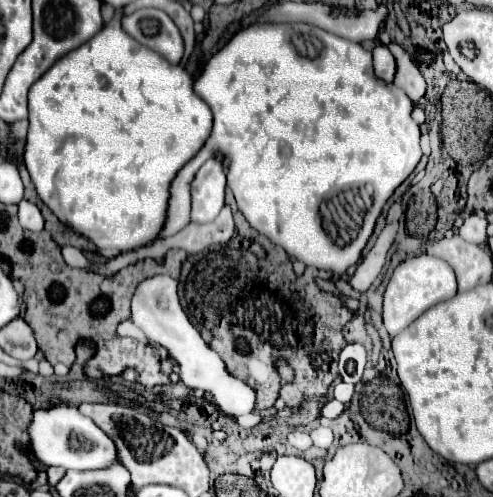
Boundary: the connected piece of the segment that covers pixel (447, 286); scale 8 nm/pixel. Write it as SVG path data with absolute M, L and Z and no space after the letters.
M417 255L411 259L405 259L403 263L397 265L397 269L393 271L385 293L383 293L383 325L389 331L391 337L395 337L397 333L401 333L405 327L409 327L419 315L423 315L429 307L453 297L457 293L457 281L455 281L455 273L453 269L437 259L437 257L429 257L429 255Z

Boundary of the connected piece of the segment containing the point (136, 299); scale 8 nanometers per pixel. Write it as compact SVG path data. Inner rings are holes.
M145 279L137 285L131 299L131 319L147 335L149 341L165 347L179 367L179 379L193 389L195 379L217 379L217 371L227 371L221 357L203 341L201 333L183 313L173 279Z

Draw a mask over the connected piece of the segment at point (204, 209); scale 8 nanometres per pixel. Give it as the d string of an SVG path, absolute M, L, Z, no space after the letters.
M217 159L201 165L191 181L191 221L211 223L225 205L225 171Z

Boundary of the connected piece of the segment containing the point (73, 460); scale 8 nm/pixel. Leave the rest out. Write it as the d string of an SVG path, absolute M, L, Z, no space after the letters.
M57 405L51 409L33 411L33 419L27 427L29 433L29 449L37 461L43 465L59 465L65 469L101 469L117 461L117 451L113 441L85 415L79 413L77 407Z

